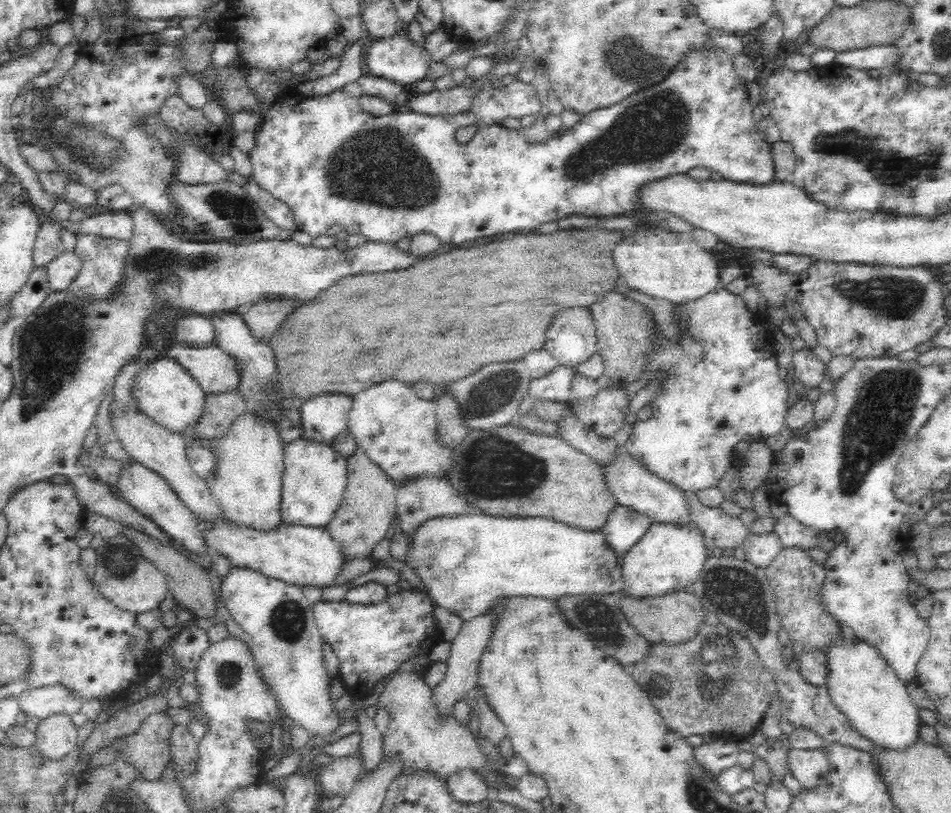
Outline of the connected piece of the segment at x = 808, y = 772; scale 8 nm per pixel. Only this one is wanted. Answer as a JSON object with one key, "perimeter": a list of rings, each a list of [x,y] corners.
{"perimeter":[[[821,748],[816,750],[790,749],[788,759],[792,772],[802,788],[814,788],[822,784],[827,773],[827,758]]]}

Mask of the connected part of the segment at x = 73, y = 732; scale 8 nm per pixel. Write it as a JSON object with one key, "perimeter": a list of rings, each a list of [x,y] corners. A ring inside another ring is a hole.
{"perimeter":[[[55,715],[40,722],[35,734],[36,747],[47,760],[62,760],[78,746],[78,728],[68,716]]]}

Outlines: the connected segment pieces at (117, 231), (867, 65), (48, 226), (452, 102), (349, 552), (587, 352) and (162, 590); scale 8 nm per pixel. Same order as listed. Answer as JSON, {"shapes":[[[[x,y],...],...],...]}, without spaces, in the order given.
{"shapes":[[[[100,210],[90,214],[84,221],[77,224],[83,232],[91,232],[99,236],[109,236],[120,240],[134,239],[134,221],[131,214],[125,210]]],[[[876,45],[861,49],[836,52],[833,62],[842,64],[842,66],[867,71],[871,68],[885,70],[891,67],[896,57],[897,50],[894,50],[893,46]]],[[[43,219],[39,224],[32,250],[34,269],[42,268],[52,257],[64,250],[59,231],[60,225],[55,225],[48,220]]],[[[456,86],[445,90],[415,93],[409,104],[422,114],[444,114],[450,111],[467,110],[467,102],[473,87]]],[[[364,452],[349,458],[347,481],[344,499],[323,529],[338,547],[339,560],[342,563],[359,558],[372,560],[372,564],[375,565],[377,562],[374,560],[374,552],[380,546],[380,542],[386,539],[388,528],[392,526],[392,520],[397,514],[395,483],[384,469]]],[[[572,306],[556,312],[552,322],[544,334],[544,350],[557,360],[560,366],[575,367],[586,362],[593,354],[598,353],[598,337],[596,322],[591,308],[588,306]]],[[[119,535],[104,538],[95,551],[97,565],[92,581],[100,587],[104,597],[118,607],[139,613],[158,608],[169,588],[166,577],[154,565],[154,561],[144,558],[138,547],[132,545],[128,538]]]]}

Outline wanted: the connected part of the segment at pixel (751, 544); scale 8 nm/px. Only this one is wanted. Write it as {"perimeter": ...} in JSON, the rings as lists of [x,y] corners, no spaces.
{"perimeter":[[[749,532],[742,542],[744,558],[752,563],[767,567],[775,558],[781,549],[781,542],[776,533],[756,533]]]}

